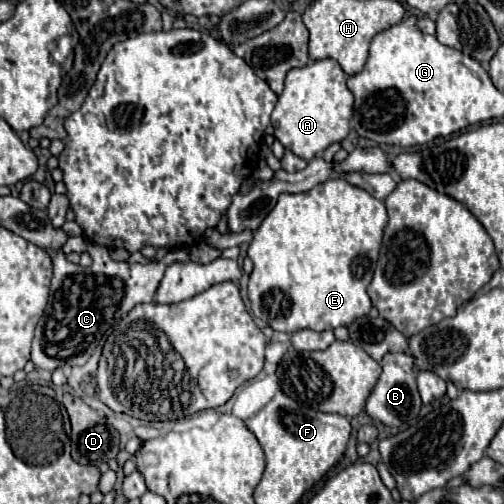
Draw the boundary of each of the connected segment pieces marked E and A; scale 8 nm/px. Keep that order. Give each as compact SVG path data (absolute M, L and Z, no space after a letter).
M329 177L325 183L319 183L307 193L283 193L249 243L247 253L253 261L253 271L249 275L251 313L265 321L271 329L283 333L299 329L335 329L367 315L371 309L367 285L375 271L385 225L387 211L383 201L341 177Z
M321 59L287 73L285 89L273 109L271 125L275 129L275 139L281 141L287 151L311 161L331 143L339 143L347 137L351 115L353 93L347 87L347 75L335 59Z

